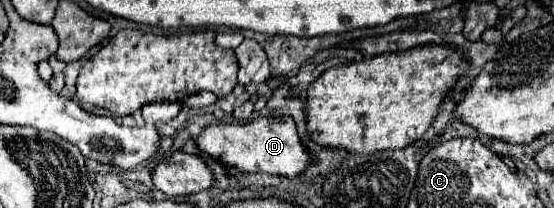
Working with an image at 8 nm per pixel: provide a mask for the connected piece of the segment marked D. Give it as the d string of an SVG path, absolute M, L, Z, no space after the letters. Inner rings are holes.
M289 115L259 117L247 125L227 125L227 123L209 125L197 137L197 147L199 151L203 153L207 151L207 155L243 173L271 173L283 177L295 177L313 163L313 153L301 143L295 121Z

